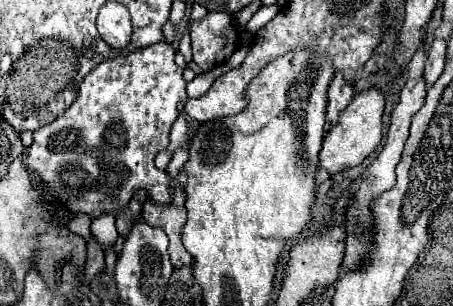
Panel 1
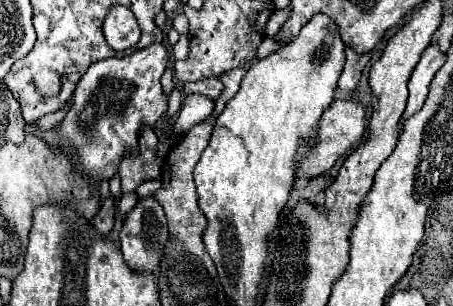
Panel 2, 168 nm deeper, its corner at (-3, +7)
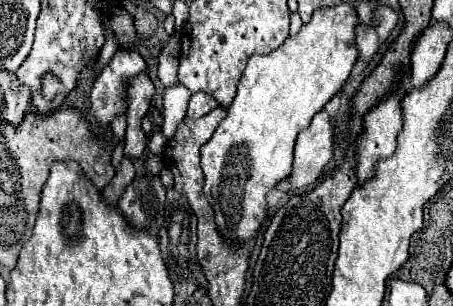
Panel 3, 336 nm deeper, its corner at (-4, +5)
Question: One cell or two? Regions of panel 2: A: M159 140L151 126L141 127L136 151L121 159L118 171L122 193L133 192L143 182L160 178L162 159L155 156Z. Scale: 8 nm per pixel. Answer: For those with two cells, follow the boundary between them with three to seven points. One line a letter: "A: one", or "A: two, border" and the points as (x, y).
A: one

